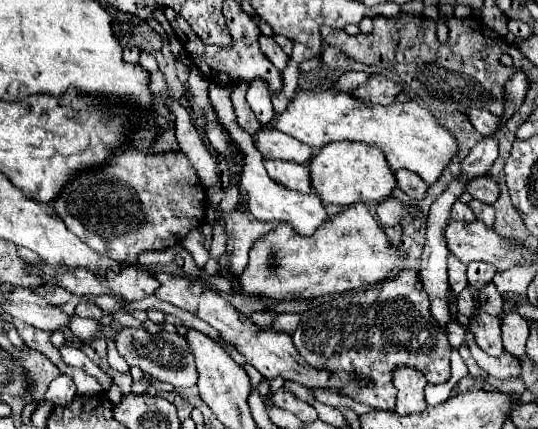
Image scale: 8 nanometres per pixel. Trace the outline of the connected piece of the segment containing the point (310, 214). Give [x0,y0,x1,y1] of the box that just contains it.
[210,85,328,237]

